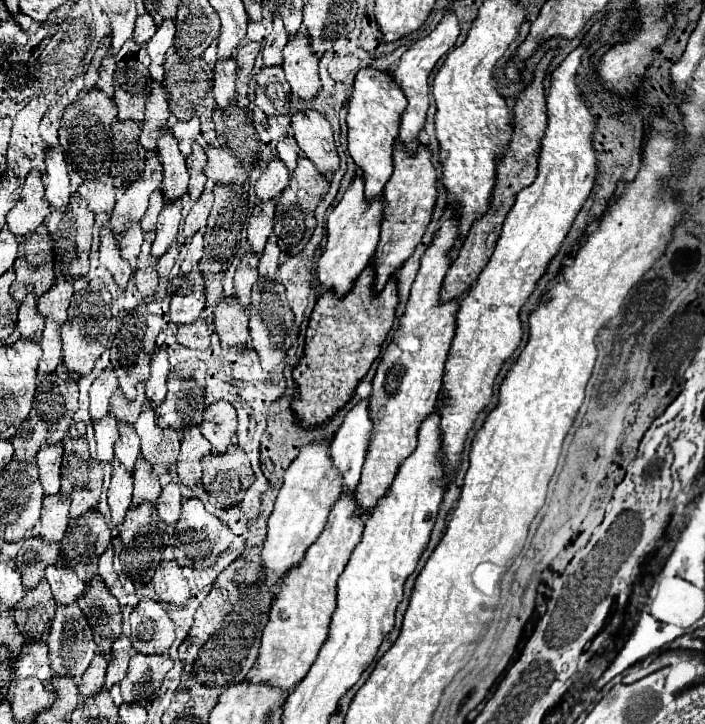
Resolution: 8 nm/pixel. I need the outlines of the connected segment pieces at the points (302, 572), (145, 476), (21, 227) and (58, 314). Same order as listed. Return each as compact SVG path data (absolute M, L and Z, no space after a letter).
M344 490L334 502L326 528L318 540L306 550L298 566L292 566L282 580L282 586L272 602L270 620L264 628L258 660L246 676L250 682L266 682L288 692L308 674L318 650L328 638L330 616L336 608L336 580L342 574L354 546L362 538L364 522L366 514L362 516L362 510L358 510L354 492Z
M140 458L136 462L136 468L134 468L134 498L132 498L132 506L138 506L142 502L154 504L158 500L160 492L162 492L162 486L158 482L158 476L150 468L150 464Z
M30 170L18 204L6 216L8 230L16 238L22 238L34 232L46 220L48 214L50 214L50 206L44 202L42 176L38 170Z
M62 280L54 284L52 290L38 300L38 314L44 318L52 318L58 326L62 326L66 322L66 310L70 306L72 294L74 290L70 280Z

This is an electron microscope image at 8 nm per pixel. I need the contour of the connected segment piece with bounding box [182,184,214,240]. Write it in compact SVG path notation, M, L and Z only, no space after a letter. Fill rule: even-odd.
M208 184L202 192L202 196L198 198L198 202L192 206L192 210L188 212L188 216L184 218L184 226L182 226L182 236L186 240L190 240L196 232L204 230L206 228L206 220L208 220L208 214L212 210L212 202L214 202L214 196L212 196L212 184Z

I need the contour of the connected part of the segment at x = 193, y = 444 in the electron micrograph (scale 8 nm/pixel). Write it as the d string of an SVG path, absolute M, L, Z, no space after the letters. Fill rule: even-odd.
M194 426L188 432L184 432L182 450L178 458L178 476L184 486L194 488L200 482L202 478L200 462L206 454L210 454L210 442L200 434L200 430Z

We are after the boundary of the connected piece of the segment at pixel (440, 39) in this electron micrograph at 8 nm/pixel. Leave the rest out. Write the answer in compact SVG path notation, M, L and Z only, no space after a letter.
M448 10L446 16L440 20L440 24L436 26L434 32L430 32L428 36L416 40L406 52L404 56L400 58L400 64L398 68L394 70L394 78L398 80L398 84L402 86L406 98L408 98L408 106L402 114L402 124L400 124L400 140L408 146L408 150L414 150L414 146L418 144L418 134L424 126L424 120L426 120L426 110L428 110L428 76L430 72L434 70L436 62L454 46L456 38L460 34L460 22L458 22L458 16Z

